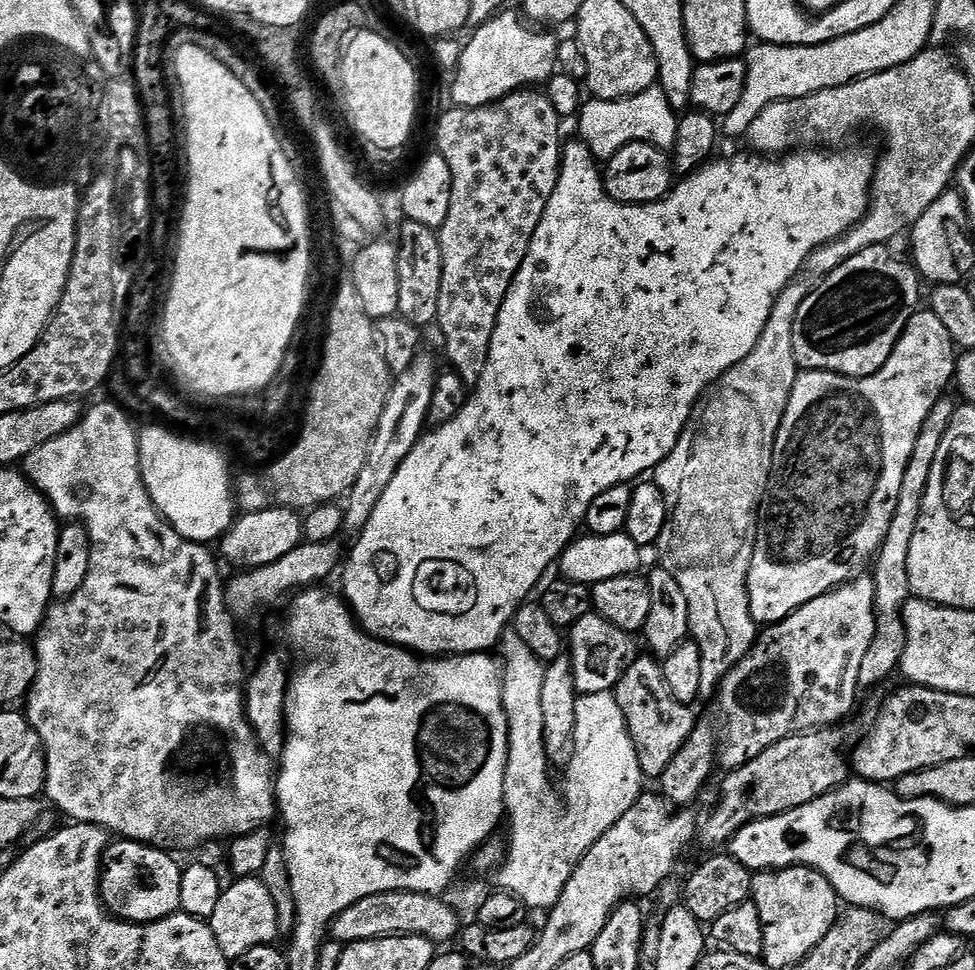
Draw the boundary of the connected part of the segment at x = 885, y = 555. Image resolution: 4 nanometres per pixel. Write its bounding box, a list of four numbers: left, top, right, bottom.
[858,394,958,689]

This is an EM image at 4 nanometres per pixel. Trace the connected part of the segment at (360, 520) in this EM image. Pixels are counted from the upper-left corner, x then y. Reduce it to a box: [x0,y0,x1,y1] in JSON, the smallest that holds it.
[343,354,438,534]

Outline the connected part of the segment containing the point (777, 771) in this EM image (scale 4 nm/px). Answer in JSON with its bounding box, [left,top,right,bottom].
[704,726,850,844]

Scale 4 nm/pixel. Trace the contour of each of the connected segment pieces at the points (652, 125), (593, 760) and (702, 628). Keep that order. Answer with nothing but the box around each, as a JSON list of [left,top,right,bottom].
[[578,86,680,162],[495,630,646,910],[654,278,810,694]]

